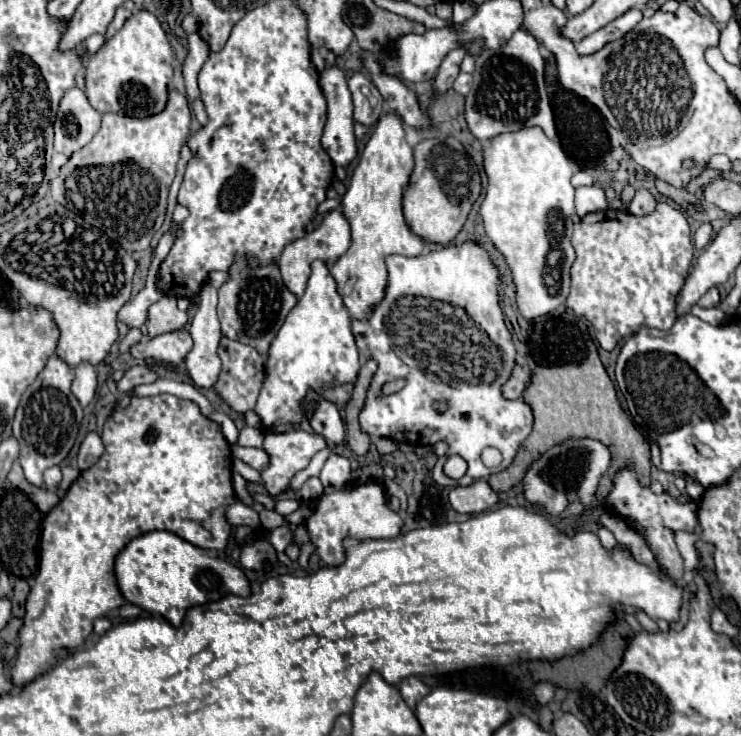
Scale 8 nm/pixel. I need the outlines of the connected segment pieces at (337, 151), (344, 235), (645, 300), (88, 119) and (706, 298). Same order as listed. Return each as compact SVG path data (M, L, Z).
M337 67L325 69L321 71L319 83L329 103L329 117L321 143L335 167L347 167L357 155L357 139L353 131L353 101L345 73Z
M333 209L329 211L323 221L319 223L317 229L305 233L301 239L289 243L281 257L279 257L279 269L281 269L281 275L283 275L283 281L285 285L297 295L301 297L303 295L303 289L307 285L307 279L309 279L309 271L311 271L311 263L315 259L321 259L321 261L335 261L337 257L341 257L347 249L349 249L349 243L351 243L351 235L349 235L349 221L345 217L345 213L341 209Z
M659 203L655 211L647 217L635 217L617 209L589 213L575 225L571 241L577 259L571 267L571 291L567 297L567 307L571 307L575 315L591 321L597 341L605 351L613 351L623 339L631 337L641 327L653 327L663 331L671 329L677 319L675 301L685 285L685 277L689 275L693 259L689 223L679 209L667 203Z
M73 87L63 95L53 127L55 151L65 153L69 157L83 145L87 145L91 137L99 131L101 113L91 107L85 91Z
M713 287L713 289L709 289L699 301L697 301L697 305L699 307L717 307L719 305L719 291Z

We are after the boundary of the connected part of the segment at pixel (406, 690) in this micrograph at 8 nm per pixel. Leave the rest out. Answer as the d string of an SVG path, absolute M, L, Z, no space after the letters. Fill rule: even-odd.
M407 677L399 683L399 691L405 699L405 703L415 709L415 705L429 693L429 687L419 677Z

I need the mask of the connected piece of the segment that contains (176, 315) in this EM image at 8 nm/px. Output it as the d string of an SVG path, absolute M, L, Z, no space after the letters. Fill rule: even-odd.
M165 295L161 301L153 303L149 307L149 319L147 319L147 335L157 337L167 331L183 329L187 323L187 313L177 309L177 299L173 295Z

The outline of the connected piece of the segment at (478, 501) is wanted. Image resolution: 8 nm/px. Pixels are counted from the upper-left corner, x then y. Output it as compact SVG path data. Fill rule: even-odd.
M479 479L473 485L451 489L449 501L457 513L483 513L497 503L497 493L487 481Z

